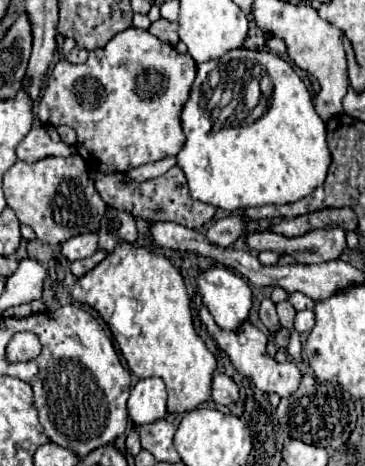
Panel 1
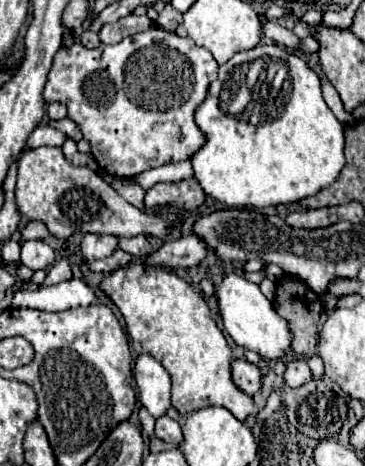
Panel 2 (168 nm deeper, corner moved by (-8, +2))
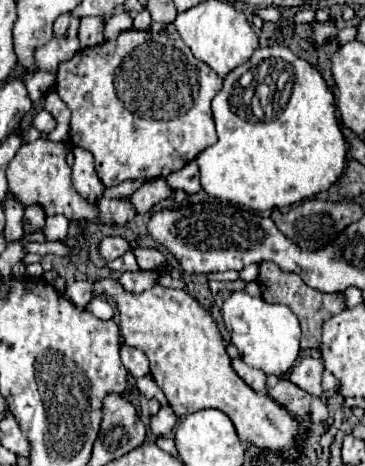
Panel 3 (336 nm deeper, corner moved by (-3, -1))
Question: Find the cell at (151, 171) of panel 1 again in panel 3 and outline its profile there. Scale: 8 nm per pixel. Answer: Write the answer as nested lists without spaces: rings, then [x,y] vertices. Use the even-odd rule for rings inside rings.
[[[103,200],[103,210],[101,210],[103,222],[127,224],[135,216],[137,216],[135,206],[129,200]]]

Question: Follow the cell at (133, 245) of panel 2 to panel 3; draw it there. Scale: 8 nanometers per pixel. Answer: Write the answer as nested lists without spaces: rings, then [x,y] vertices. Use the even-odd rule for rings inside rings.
[[[135,246],[133,254],[137,258],[137,264],[141,270],[163,270],[167,266],[165,256],[157,248],[141,248]]]

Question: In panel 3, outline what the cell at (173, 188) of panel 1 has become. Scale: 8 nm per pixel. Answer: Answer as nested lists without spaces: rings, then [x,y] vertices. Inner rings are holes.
[[[163,177],[145,182],[129,200],[137,208],[137,212],[149,212],[156,204],[167,199],[171,190]]]

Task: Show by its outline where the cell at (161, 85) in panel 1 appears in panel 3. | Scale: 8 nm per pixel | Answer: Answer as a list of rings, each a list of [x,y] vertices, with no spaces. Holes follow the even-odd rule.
[[[127,30],[127,32],[121,32],[115,40],[107,40],[103,44],[93,46],[93,48],[79,50],[71,60],[65,60],[63,64],[59,64],[59,68],[57,68],[57,88],[55,90],[61,96],[61,100],[67,104],[67,108],[71,110],[71,142],[73,142],[73,146],[81,146],[81,148],[89,150],[95,158],[95,170],[97,170],[101,182],[105,186],[115,186],[115,184],[119,184],[123,180],[129,180],[129,178],[167,176],[167,174],[171,174],[179,168],[183,168],[199,152],[203,152],[205,148],[215,144],[217,134],[215,134],[215,124],[213,124],[213,116],[211,116],[211,100],[221,90],[221,86],[223,86],[223,78],[213,68],[209,68],[205,62],[197,60],[177,32],[171,34],[171,32]]]

